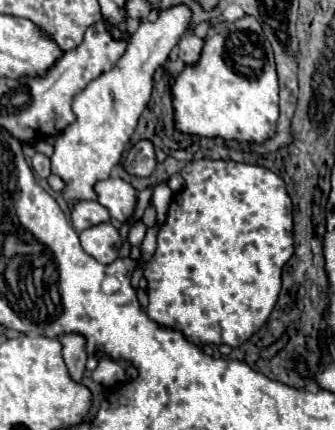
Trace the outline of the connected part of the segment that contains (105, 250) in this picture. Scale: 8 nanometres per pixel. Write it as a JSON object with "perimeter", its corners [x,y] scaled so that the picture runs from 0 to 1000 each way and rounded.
{"perimeter":[[[299,519],[239,542],[245,574],[299,612],[334,612],[364,579],[364,551],[334,519]]]}

